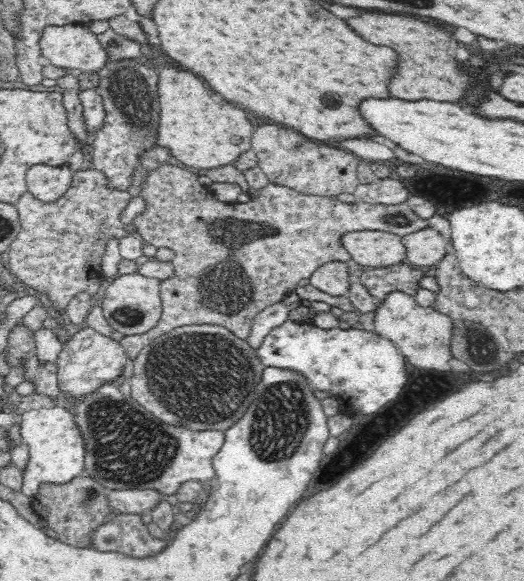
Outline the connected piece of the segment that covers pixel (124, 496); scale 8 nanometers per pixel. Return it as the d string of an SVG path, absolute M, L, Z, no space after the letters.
M111 490L109 502L115 513L140 515L150 512L160 502L164 502L166 495L153 490Z

